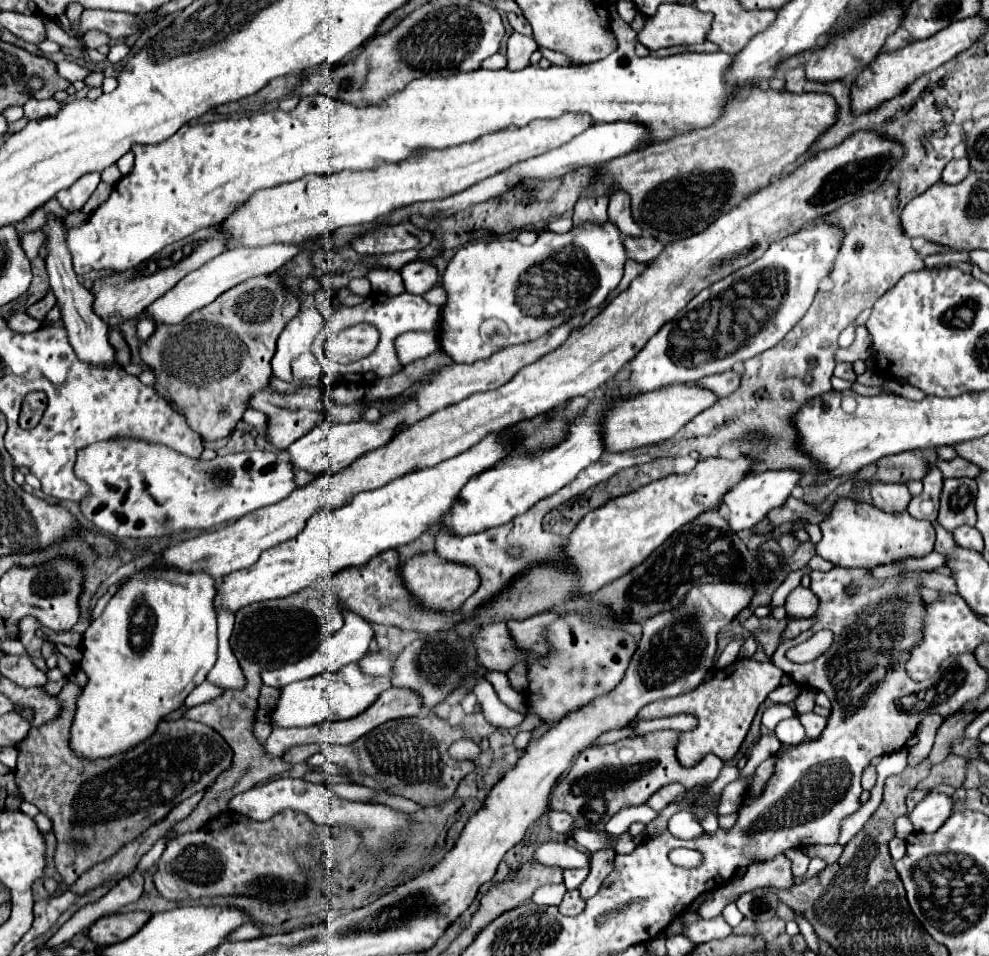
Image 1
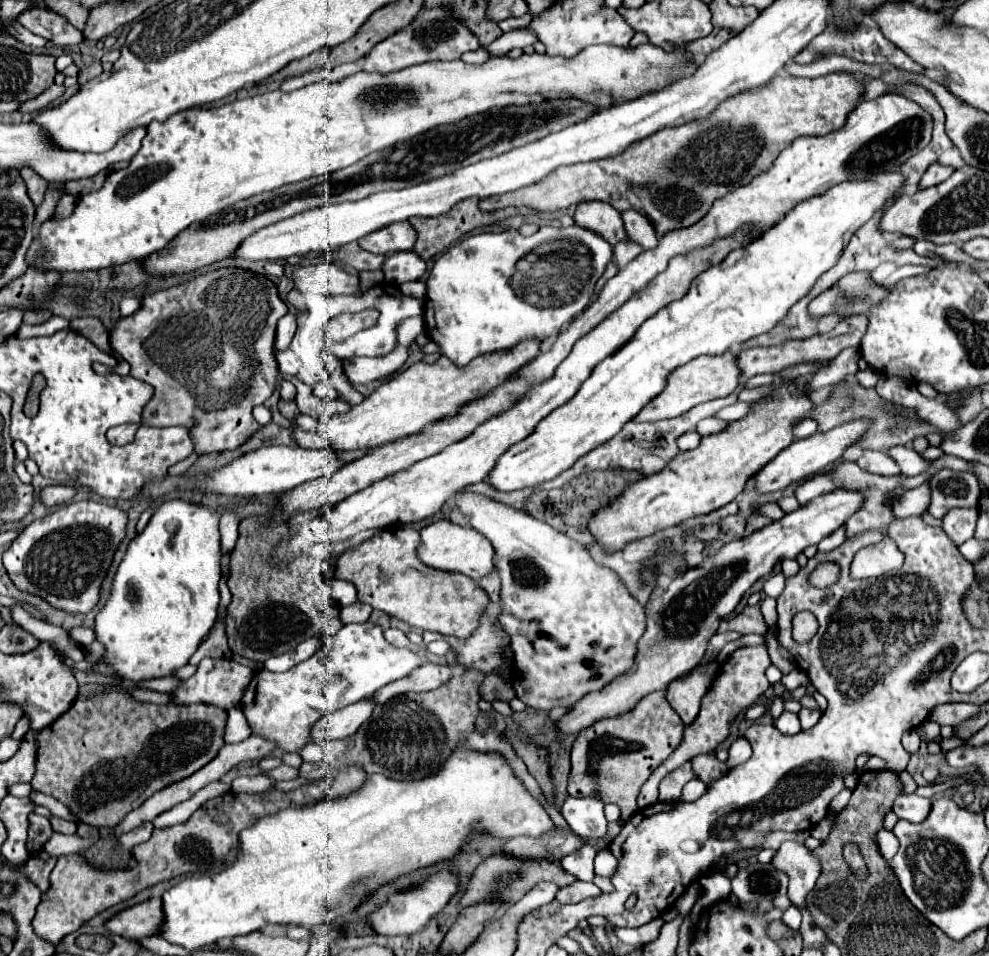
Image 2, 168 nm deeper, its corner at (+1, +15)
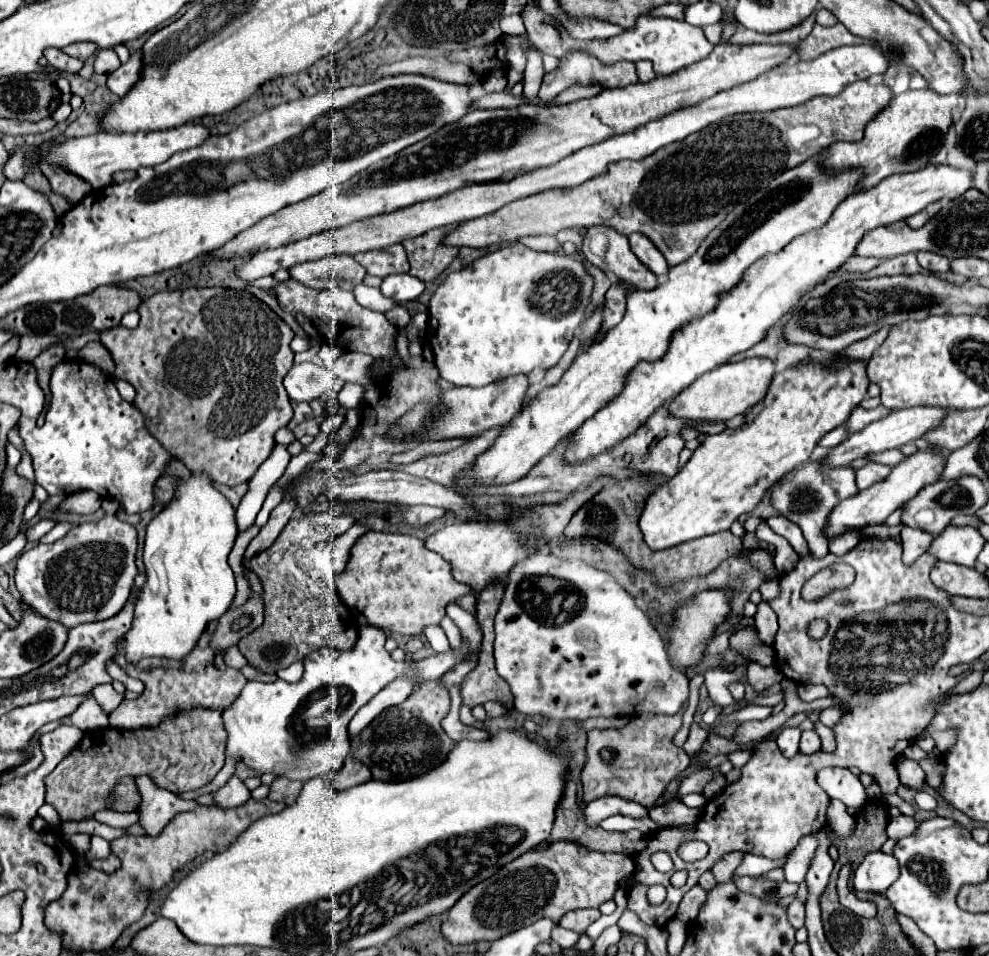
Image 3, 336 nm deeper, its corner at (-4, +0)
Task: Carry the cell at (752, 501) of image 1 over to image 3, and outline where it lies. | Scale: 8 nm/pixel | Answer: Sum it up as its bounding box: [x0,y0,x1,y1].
[819,406,947,468]

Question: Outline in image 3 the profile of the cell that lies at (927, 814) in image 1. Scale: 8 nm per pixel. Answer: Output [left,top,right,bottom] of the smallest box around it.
[887,814,917,840]

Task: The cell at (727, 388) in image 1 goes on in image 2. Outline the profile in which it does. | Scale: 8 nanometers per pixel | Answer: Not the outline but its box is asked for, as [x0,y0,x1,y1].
[738,315,868,377]

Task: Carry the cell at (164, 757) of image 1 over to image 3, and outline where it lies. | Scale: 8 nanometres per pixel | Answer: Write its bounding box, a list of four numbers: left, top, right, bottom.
[45,708,227,834]

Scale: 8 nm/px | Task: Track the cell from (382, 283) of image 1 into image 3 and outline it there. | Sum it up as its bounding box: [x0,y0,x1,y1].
[289,254,365,290]

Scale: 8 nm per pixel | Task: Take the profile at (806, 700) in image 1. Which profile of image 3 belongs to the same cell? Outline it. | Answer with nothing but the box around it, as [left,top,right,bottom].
[815,722,835,750]

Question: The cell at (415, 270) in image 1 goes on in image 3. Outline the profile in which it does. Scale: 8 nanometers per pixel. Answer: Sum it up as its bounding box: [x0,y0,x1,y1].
[381,274,425,302]

